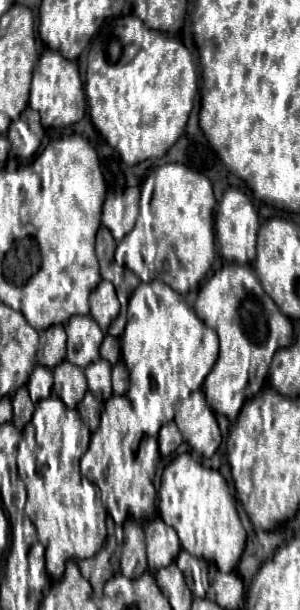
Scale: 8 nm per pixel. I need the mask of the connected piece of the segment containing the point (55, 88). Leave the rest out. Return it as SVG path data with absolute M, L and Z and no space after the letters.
M44 50L32 76L30 108L40 114L44 128L66 128L76 124L86 110L86 94L78 74L78 64L72 60L66 60L54 50Z

